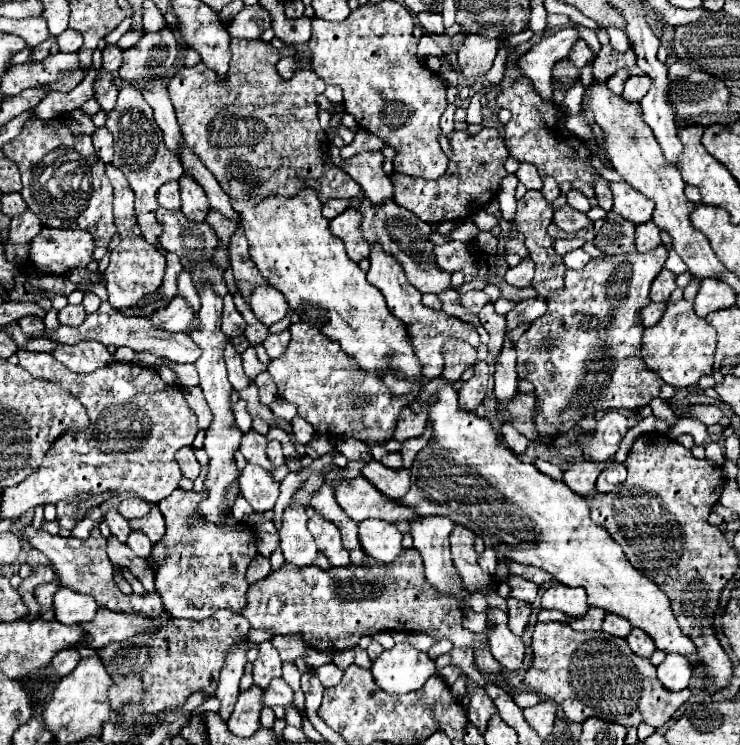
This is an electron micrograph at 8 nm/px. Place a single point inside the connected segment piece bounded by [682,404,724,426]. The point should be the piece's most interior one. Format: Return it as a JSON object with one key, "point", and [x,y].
{"point":[709,415]}

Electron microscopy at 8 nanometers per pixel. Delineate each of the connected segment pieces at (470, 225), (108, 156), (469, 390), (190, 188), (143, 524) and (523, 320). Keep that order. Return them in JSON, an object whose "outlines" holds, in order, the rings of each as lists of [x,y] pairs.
{"outlines":[[[[466,220],[466,222],[462,222],[458,228],[454,228],[452,232],[444,234],[444,238],[446,238],[446,240],[462,240],[462,242],[470,242],[470,240],[476,238],[476,234],[478,234],[478,226],[476,226],[474,222],[470,222],[470,220]]],[[[106,126],[96,128],[96,132],[92,134],[92,140],[94,140],[94,154],[102,162],[112,162],[114,148],[112,148],[112,134],[108,132],[108,128]]],[[[476,362],[474,376],[470,380],[466,380],[460,388],[460,406],[464,410],[474,412],[478,408],[478,404],[482,404],[482,400],[486,398],[486,390],[488,390],[488,376],[490,376],[488,364]]],[[[182,176],[180,178],[180,192],[182,192],[182,212],[184,216],[188,216],[188,220],[196,220],[196,222],[204,222],[204,216],[210,210],[208,198],[204,188],[200,188],[200,184],[196,184],[192,178]]],[[[152,506],[152,510],[150,510],[146,516],[132,520],[132,522],[130,522],[130,528],[144,532],[144,534],[150,538],[152,544],[156,544],[156,542],[162,538],[162,534],[166,532],[166,528],[164,528],[164,518],[162,518],[158,506]]],[[[536,296],[532,300],[522,300],[506,314],[506,328],[514,330],[520,324],[532,324],[536,318],[540,318],[546,312],[546,300],[542,296]]]]}

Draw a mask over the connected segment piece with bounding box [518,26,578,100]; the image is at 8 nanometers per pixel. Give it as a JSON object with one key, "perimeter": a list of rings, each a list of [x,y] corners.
{"perimeter":[[[564,26],[560,32],[552,36],[544,36],[538,44],[534,44],[522,58],[518,58],[518,68],[524,76],[528,76],[534,88],[540,92],[542,98],[552,98],[552,68],[558,60],[566,58],[578,34],[574,28]]]}

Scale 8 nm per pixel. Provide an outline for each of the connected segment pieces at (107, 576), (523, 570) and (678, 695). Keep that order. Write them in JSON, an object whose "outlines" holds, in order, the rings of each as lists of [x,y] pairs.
{"outlines":[[[[28,526],[24,530],[24,536],[30,540],[32,548],[44,552],[48,556],[48,560],[52,562],[56,574],[60,576],[60,584],[82,592],[82,594],[92,594],[98,602],[98,606],[116,610],[116,612],[124,612],[124,614],[140,614],[140,616],[168,616],[168,610],[164,608],[160,594],[158,592],[146,592],[146,594],[124,594],[120,592],[120,588],[116,586],[116,582],[112,580],[112,562],[108,560],[106,554],[106,538],[102,538],[100,530],[94,528],[92,534],[86,540],[78,540],[74,536],[70,538],[62,538],[62,536],[52,536],[44,530],[34,530],[32,526]]],[[[508,562],[508,568],[512,574],[518,574],[518,576],[522,576],[522,578],[526,578],[538,586],[552,580],[552,576],[548,576],[548,572],[544,572],[540,568],[532,568],[532,566],[524,566],[524,564],[512,564],[512,562]]],[[[538,622],[532,634],[532,662],[524,672],[524,684],[544,698],[552,698],[566,714],[570,722],[584,722],[590,716],[622,724],[626,728],[638,724],[650,724],[654,728],[662,726],[682,702],[690,698],[690,690],[668,692],[656,676],[656,666],[642,656],[636,656],[624,638],[610,638],[606,632],[592,636],[590,632],[576,632],[564,622]]]]}

